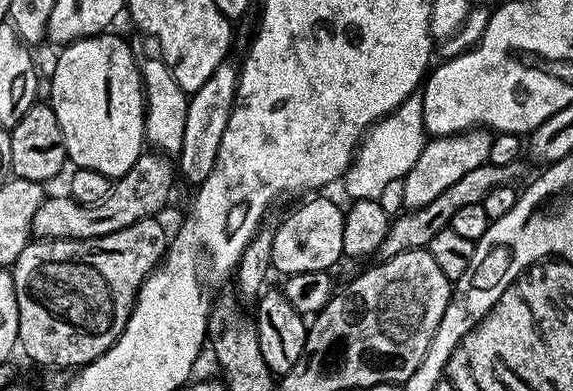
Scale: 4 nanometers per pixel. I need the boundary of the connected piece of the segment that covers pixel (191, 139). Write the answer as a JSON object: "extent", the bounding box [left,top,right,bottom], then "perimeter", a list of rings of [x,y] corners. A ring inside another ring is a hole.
{"extent":[177,62,238,186],"perimeter":[[[224,62],[217,66],[217,70],[213,70],[209,82],[205,82],[201,90],[190,93],[185,114],[185,135],[181,138],[181,150],[177,157],[177,172],[182,179],[184,176],[191,186],[203,184],[205,178],[213,174],[217,150],[221,146],[221,134],[225,134],[225,126],[229,122],[238,81],[238,67],[234,63],[231,65],[231,62]]]}

